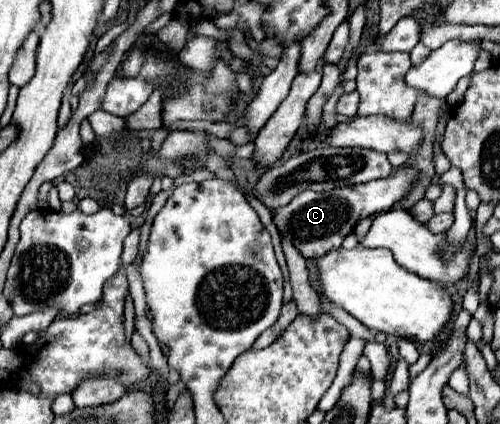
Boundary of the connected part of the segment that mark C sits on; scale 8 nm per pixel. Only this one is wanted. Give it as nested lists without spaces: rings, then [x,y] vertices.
[[[399,167],[387,179],[377,179],[377,181],[369,181],[363,185],[337,187],[331,193],[305,191],[301,195],[297,195],[287,207],[277,209],[273,215],[273,223],[277,225],[277,229],[283,237],[291,239],[291,243],[299,249],[299,253],[305,259],[321,257],[331,249],[339,249],[343,239],[349,233],[353,233],[355,225],[361,219],[381,213],[381,211],[389,211],[395,201],[399,201],[401,197],[407,195],[415,175],[417,175],[415,169]]]

